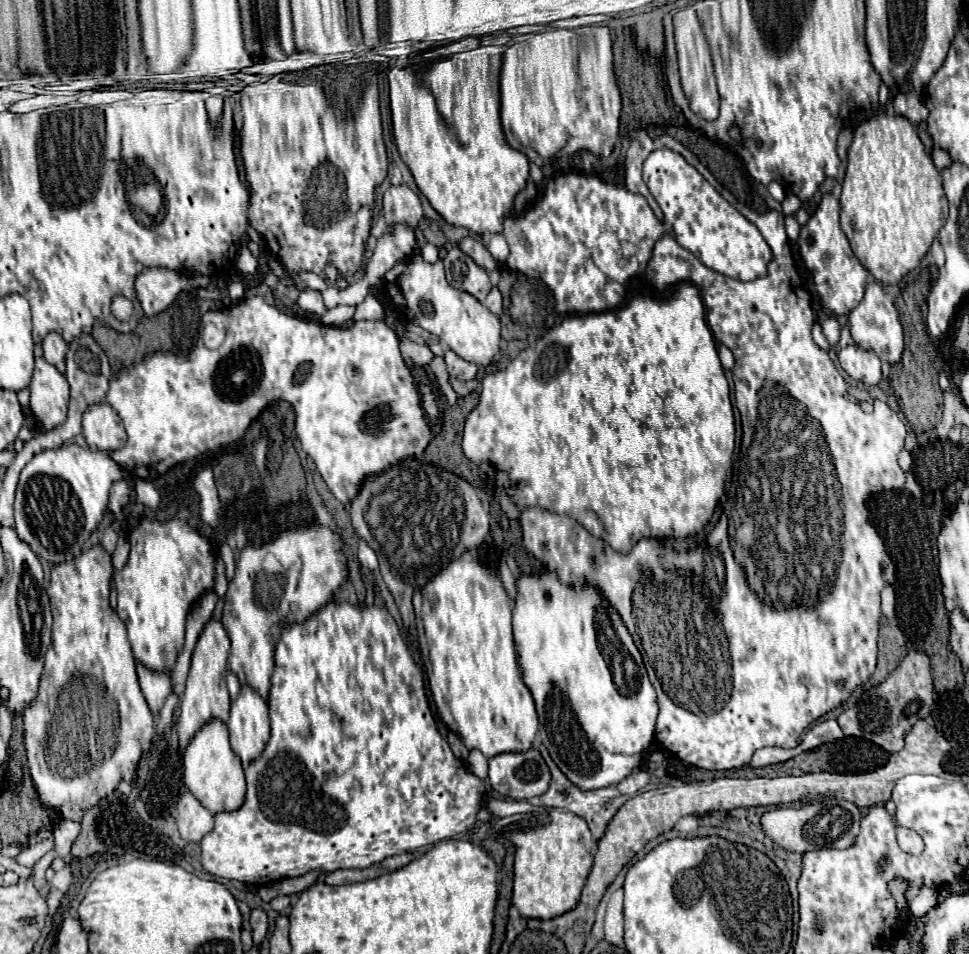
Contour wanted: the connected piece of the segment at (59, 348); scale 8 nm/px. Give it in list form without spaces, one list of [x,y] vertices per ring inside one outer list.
[[[48,333],[44,343],[42,343],[42,349],[44,349],[44,359],[54,365],[60,373],[66,371],[66,365],[64,365],[64,357],[66,357],[66,343],[60,335],[56,333]]]

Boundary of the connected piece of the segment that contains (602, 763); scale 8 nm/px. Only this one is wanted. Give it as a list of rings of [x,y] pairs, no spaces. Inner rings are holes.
[[[546,571],[538,577],[522,575],[518,579],[518,597],[514,605],[514,641],[522,681],[536,703],[540,739],[552,761],[584,791],[618,785],[640,765],[644,751],[654,739],[658,715],[656,691],[648,681],[640,651],[620,615],[600,591],[590,585],[582,585],[580,589],[562,585],[554,571]]]

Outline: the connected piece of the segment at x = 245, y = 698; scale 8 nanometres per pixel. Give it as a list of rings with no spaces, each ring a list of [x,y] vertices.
[[[248,685],[242,687],[230,709],[230,745],[242,763],[250,763],[262,755],[270,739],[270,719],[266,701]]]

